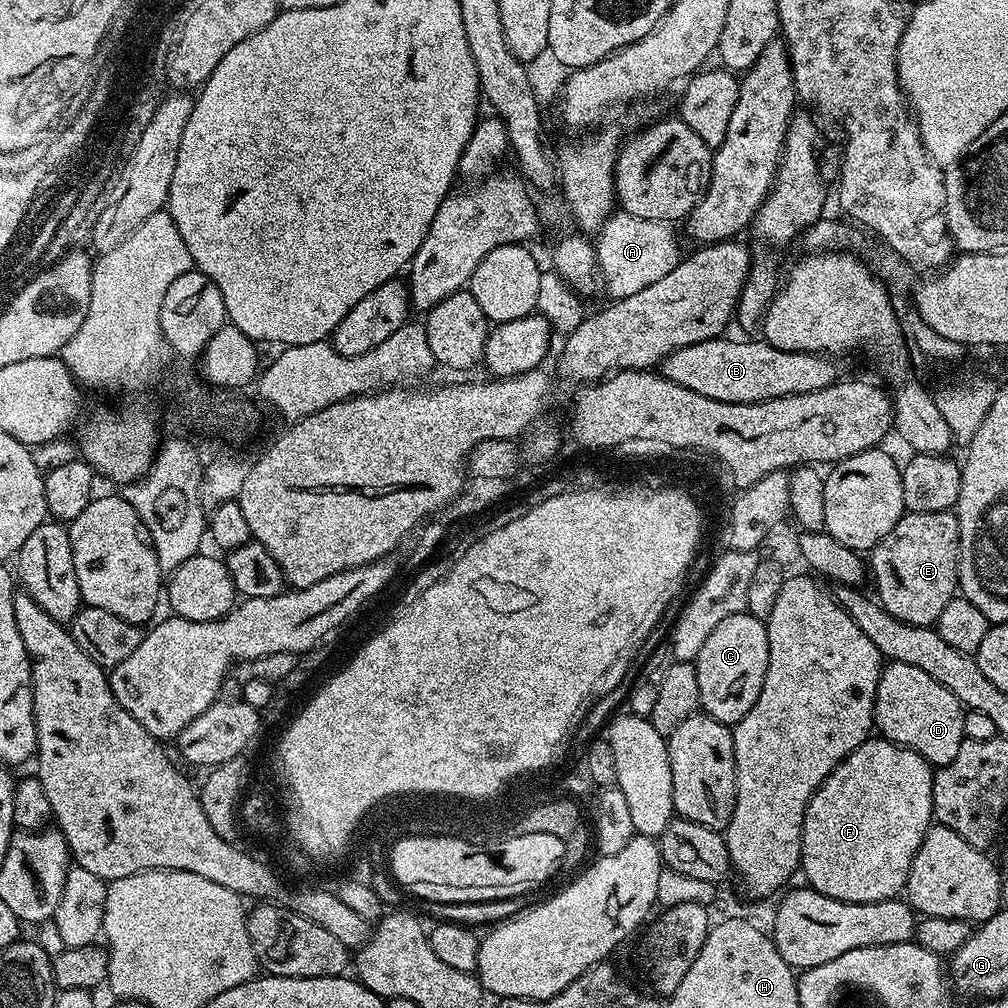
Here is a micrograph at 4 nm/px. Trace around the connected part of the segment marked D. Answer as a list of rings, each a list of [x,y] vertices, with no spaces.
[[[893,660],[881,667],[872,711],[875,731],[883,739],[914,750],[929,764],[939,766],[954,762],[958,746],[962,746],[966,738],[965,711],[964,705],[946,690],[946,686],[942,686],[942,682],[934,682],[934,678],[918,670],[918,666],[906,666],[906,662]]]

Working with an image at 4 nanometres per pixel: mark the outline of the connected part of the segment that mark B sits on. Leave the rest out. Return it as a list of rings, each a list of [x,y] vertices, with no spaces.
[[[717,338],[698,342],[694,346],[682,346],[674,350],[662,361],[662,374],[668,380],[678,382],[678,386],[686,386],[686,390],[694,390],[698,394],[706,394],[706,398],[714,398],[718,402],[731,404],[759,404],[761,400],[773,400],[779,396],[797,396],[810,390],[822,390],[836,383],[835,359],[818,352],[787,352],[775,349],[763,339],[744,338],[748,340],[724,340]]]

